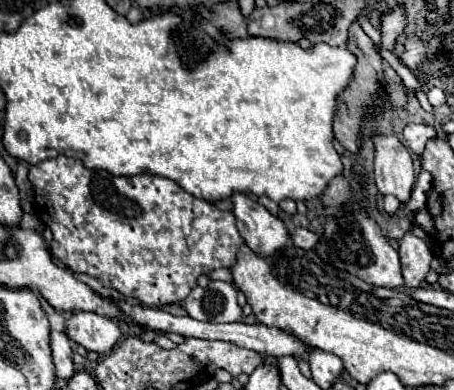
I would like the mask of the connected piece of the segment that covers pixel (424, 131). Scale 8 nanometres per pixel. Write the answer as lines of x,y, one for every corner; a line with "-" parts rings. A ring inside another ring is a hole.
409,124
405,130
403,130
403,136
407,140
407,146
413,154
421,156
423,150
425,150
425,144
427,140
437,138
437,132
435,128
431,126
423,126
423,124

